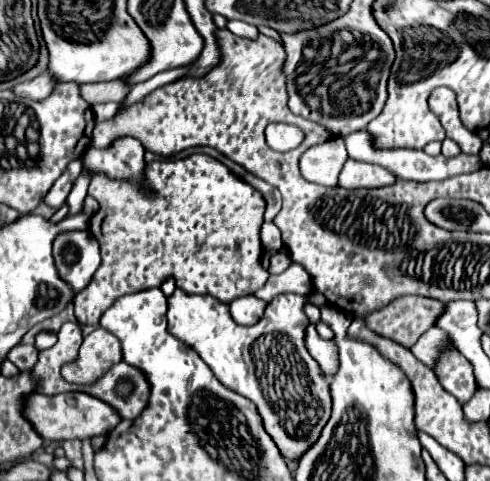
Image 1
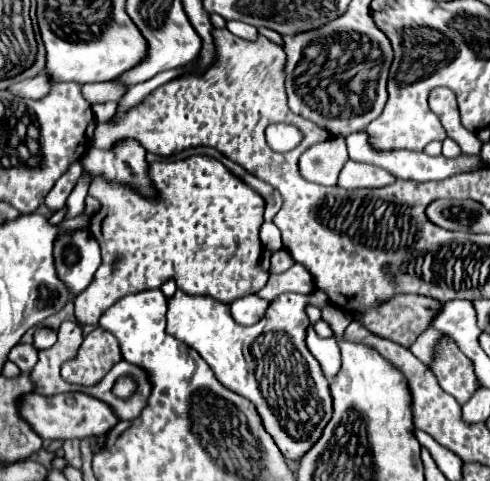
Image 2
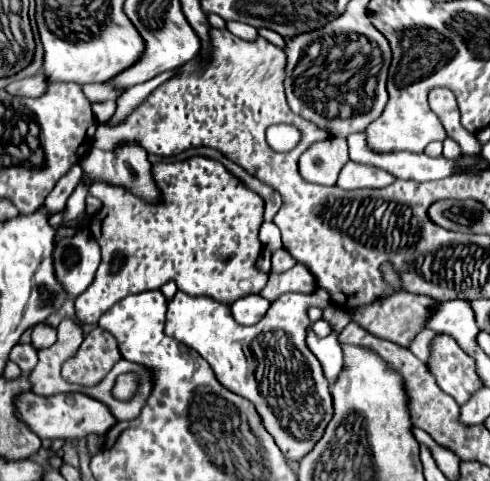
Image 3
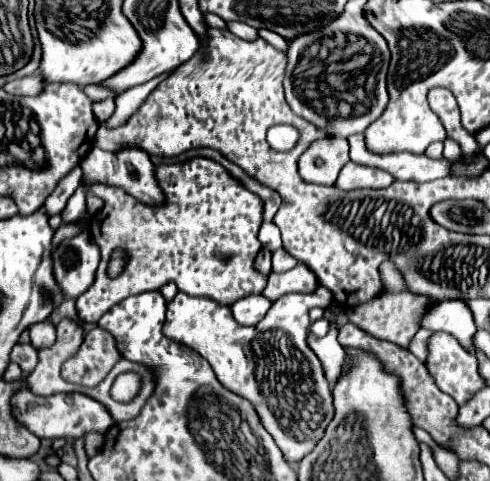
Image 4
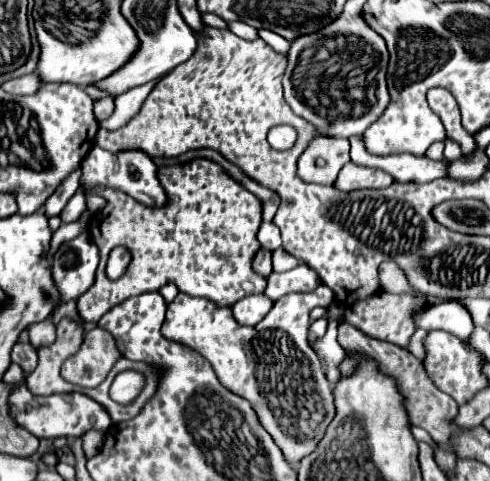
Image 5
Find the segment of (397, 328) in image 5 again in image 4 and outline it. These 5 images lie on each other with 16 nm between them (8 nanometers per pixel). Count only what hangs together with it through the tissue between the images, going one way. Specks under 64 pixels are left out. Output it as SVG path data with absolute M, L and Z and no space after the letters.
M380 294L376 298L372 298L370 302L358 304L356 308L348 308L346 316L348 322L356 324L360 330L364 330L366 334L380 338L380 340L388 340L394 342L402 348L408 346L410 338L414 336L414 332L418 330L418 318L426 312L426 308L430 306L426 296L412 296L412 294Z

